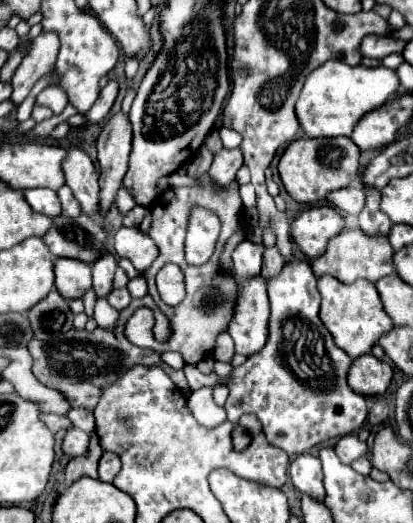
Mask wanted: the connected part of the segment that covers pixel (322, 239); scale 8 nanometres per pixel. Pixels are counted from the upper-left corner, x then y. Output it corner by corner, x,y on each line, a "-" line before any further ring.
317,205
301,211
291,223
295,245
309,257
323,255
327,241
345,227
343,217
329,205

